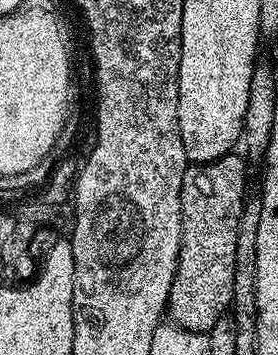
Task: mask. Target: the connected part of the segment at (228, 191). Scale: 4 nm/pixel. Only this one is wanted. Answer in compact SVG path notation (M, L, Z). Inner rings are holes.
M228 152L223 158L211 162L189 164L183 174L181 187L181 249L177 255L177 273L171 282L167 316L174 325L185 331L212 333L221 315L230 311L235 286L235 242L239 238L239 222L245 209L244 155Z

